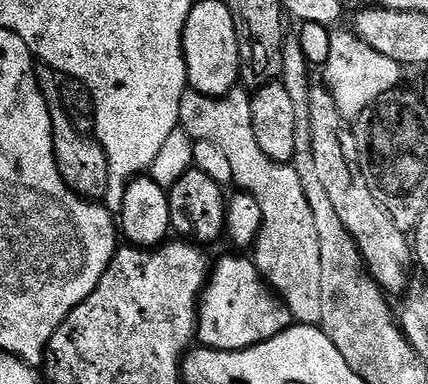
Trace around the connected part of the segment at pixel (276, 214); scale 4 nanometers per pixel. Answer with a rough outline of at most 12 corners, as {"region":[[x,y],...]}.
{"region":[[188,91],[179,124],[257,199],[251,259],[292,320],[322,316],[320,235],[294,166],[253,135],[251,93]]}

